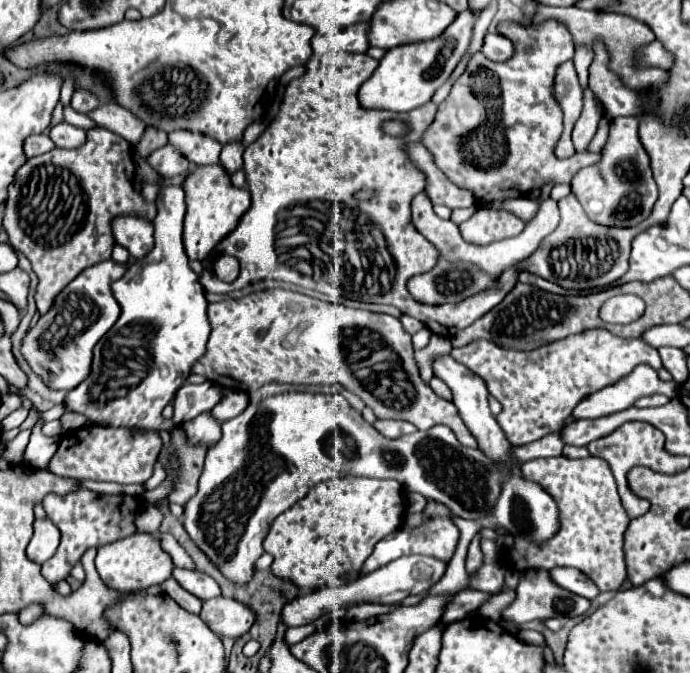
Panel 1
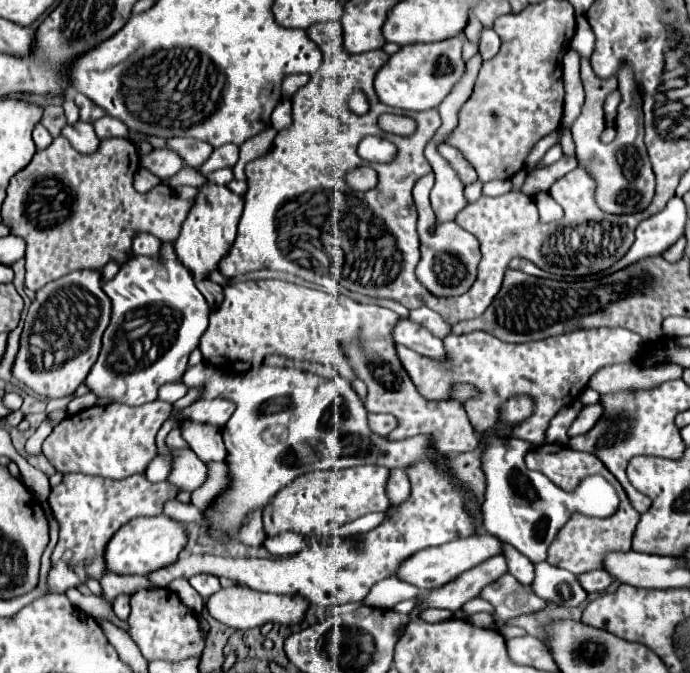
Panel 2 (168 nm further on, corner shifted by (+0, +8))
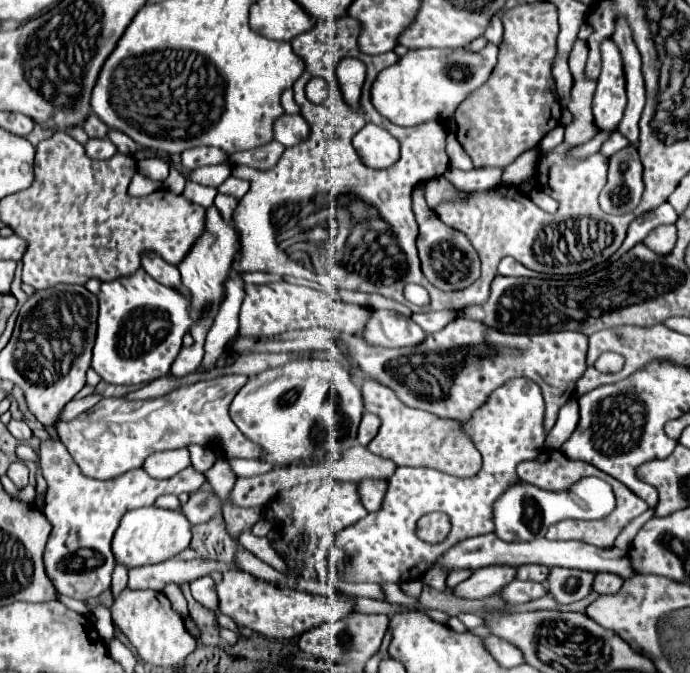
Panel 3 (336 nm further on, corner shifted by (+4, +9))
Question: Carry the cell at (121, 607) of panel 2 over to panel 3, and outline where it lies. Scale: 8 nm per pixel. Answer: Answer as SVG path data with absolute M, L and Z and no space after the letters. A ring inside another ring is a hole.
M116 565L112 573L112 587L110 587L112 595L118 597L126 589L126 583L128 583L128 569L124 565Z

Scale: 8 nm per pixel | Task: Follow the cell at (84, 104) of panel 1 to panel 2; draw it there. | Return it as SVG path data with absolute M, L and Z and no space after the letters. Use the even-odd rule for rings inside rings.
M76 94L76 106L80 108L80 120L82 122L94 122L98 118L102 118L106 112L102 112L94 102L90 102L84 94Z

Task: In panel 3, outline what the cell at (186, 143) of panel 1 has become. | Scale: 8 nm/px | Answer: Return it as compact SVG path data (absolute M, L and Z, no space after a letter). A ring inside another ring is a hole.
M192 147L192 149L186 149L184 153L180 153L180 159L182 159L184 167L188 167L188 169L198 169L204 165L218 165L226 157L228 157L226 153L222 153L220 149L214 149L214 147Z

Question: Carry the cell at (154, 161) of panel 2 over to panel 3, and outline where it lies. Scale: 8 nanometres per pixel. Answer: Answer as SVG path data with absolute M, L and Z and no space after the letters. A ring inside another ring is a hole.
M158 157L138 161L138 173L142 173L152 181L164 181L168 177L168 171L170 171L170 165Z

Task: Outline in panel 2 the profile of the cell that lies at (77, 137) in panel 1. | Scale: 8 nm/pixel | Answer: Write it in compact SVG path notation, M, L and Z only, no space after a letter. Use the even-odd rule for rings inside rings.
M76 122L74 126L66 126L62 132L70 144L80 152L80 154L92 154L100 146L100 138L94 132L92 124L86 122Z

